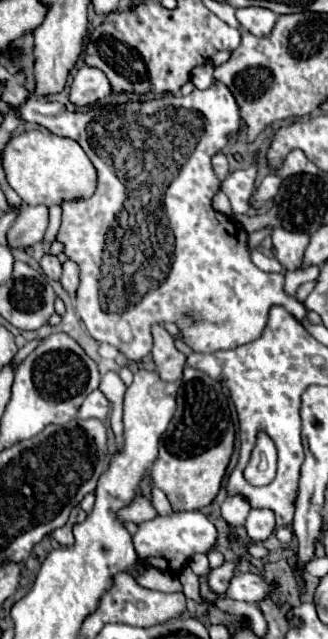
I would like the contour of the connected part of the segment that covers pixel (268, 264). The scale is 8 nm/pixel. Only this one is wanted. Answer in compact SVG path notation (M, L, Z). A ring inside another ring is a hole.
M251 251L251 259L253 259L253 263L259 267L259 269L263 269L263 271L267 271L267 273L283 273L283 267L281 267L281 263L277 261L277 259L271 259L271 257L265 257L263 253L259 253L259 251Z

